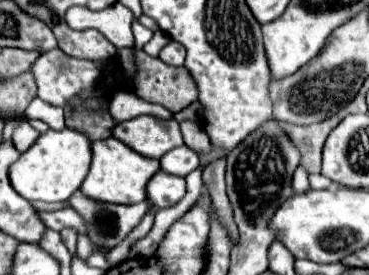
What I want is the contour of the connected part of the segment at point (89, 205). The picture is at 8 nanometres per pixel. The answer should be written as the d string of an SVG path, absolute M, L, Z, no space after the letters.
M77 190L67 202L83 218L87 238L97 248L113 248L115 244L119 244L150 209L146 201L125 206L105 204L85 198L81 190Z

